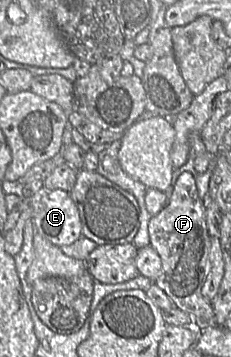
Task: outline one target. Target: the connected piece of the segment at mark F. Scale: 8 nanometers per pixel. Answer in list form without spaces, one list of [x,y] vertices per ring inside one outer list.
[[[174,169],[172,186],[167,194],[166,205],[148,223],[149,245],[156,250],[162,262],[161,274],[155,284],[168,295],[174,307],[193,317],[193,328],[215,327],[212,303],[201,292],[212,239],[208,234],[206,209],[197,195],[194,176],[190,172],[180,174],[180,170]]]

